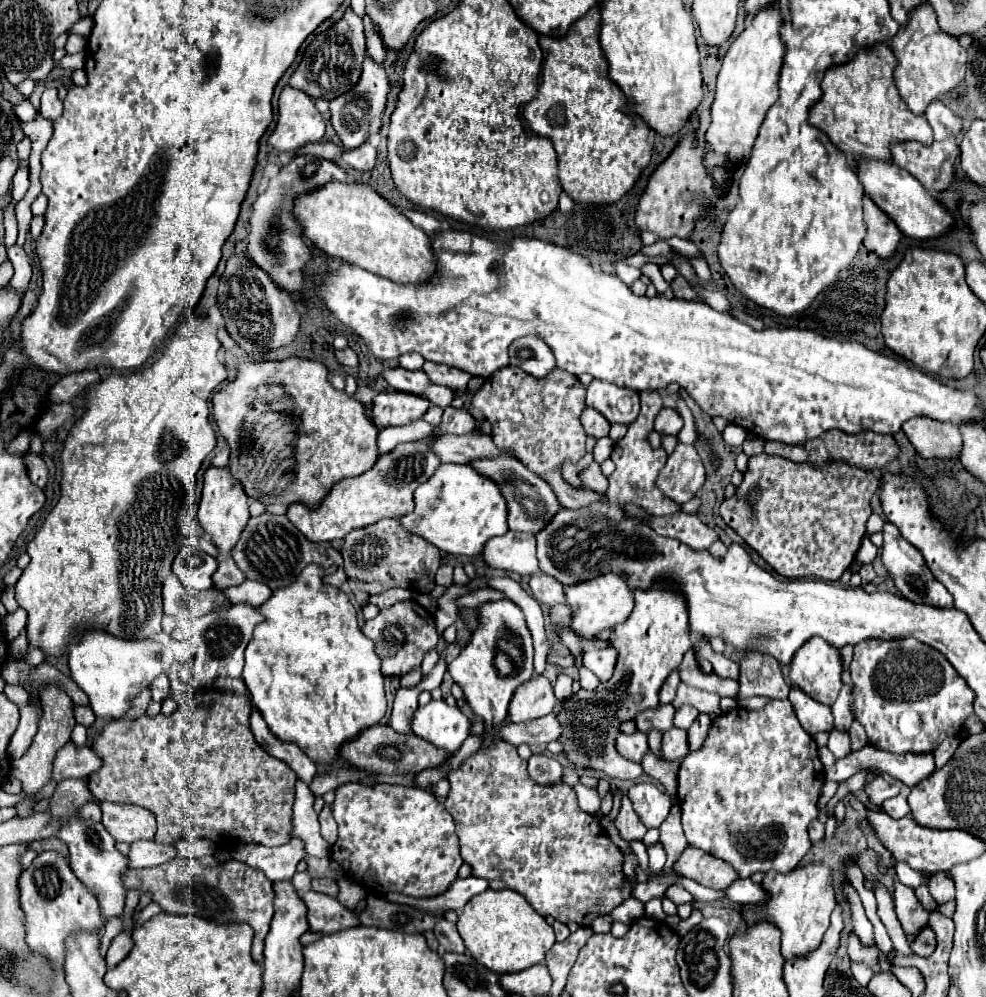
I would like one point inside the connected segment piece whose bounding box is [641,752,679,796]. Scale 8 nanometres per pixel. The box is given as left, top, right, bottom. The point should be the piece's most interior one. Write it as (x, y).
(665, 773)

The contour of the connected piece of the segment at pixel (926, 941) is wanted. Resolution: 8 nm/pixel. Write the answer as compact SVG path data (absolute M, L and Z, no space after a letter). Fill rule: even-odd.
M927 924L927 926L913 938L911 950L913 950L917 956L929 956L929 954L933 954L935 944L937 944L935 932L933 932L933 928Z

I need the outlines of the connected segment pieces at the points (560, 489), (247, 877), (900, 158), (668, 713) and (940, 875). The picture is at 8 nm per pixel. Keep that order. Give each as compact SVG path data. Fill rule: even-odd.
M505 366L491 374L479 392L475 392L471 404L485 414L493 432L493 442L497 448L513 452L531 472L541 476L555 492L563 508L575 510L577 506L587 506L601 498L601 494L589 488L575 488L561 476L561 466L565 460L579 462L585 456L587 434L579 422L585 408L585 388L579 378L553 368L545 378L529 378L523 370Z
M173 858L165 866L155 866L149 870L133 870L125 876L129 888L139 888L141 892L151 892L153 900L169 914L197 914L205 920L217 924L245 922L255 930L253 938L253 960L263 962L263 942L269 932L269 924L275 914L275 890L273 882L261 870L255 870L239 860L227 860L217 868L201 868L197 860Z
M935 100L927 106L927 112L925 112L931 128L935 130L935 140L933 144L921 144L921 142L895 142L891 146L891 156L893 156L893 162L897 166L901 166L903 170L907 170L911 176L915 176L927 190L943 190L951 184L951 178L953 178L953 172L955 172L955 162L957 162L957 156L959 156L959 144L957 144L957 136L959 136L959 130L961 130L961 120L941 102L941 100Z
M661 704L657 710L645 710L645 712L637 714L635 722L641 732L659 730L663 734L673 728L673 716L675 716L675 708L671 704L669 706Z
M937 872L929 878L929 892L937 904L955 900L955 882L947 872Z

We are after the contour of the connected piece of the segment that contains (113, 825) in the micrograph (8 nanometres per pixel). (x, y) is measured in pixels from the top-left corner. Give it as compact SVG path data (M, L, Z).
M101 802L101 810L103 810L103 826L117 842L131 844L137 840L155 838L157 822L149 810L141 806L113 802Z

